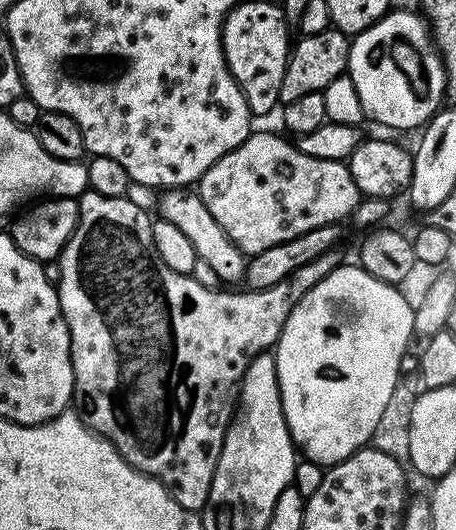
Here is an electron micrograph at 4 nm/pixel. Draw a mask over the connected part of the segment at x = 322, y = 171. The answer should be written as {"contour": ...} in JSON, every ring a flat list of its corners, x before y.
{"contour":[[254,131,235,150,223,154,223,158,208,168,199,181,199,195,211,212,211,218,215,218,227,238,246,257,271,250,271,246,279,246,291,238,299,238,299,234,336,225,336,220,343,219,357,208,359,193,348,163,303,154,296,143,288,144,284,140,286,137,281,136]]}

